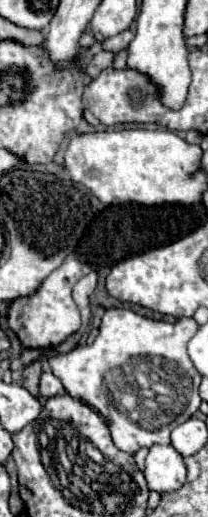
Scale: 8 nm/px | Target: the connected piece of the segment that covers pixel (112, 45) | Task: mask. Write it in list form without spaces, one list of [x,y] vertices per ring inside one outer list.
[[[127,29],[127,31],[123,31],[123,33],[115,35],[115,37],[105,39],[105,41],[103,41],[103,49],[117,53],[117,51],[121,51],[121,49],[127,49],[127,45],[131,43],[131,39],[133,39],[133,31]]]

